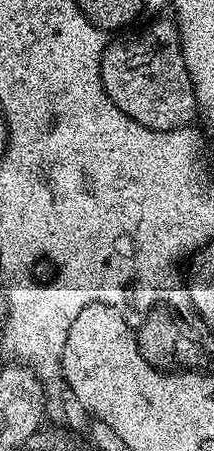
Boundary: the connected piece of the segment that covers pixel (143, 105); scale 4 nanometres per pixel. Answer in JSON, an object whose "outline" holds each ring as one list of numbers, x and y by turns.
{"outline":[[174,21,159,22,144,34,108,41,101,60,101,80,109,100,145,128,176,130,196,121,195,85,183,59,179,28]]}

